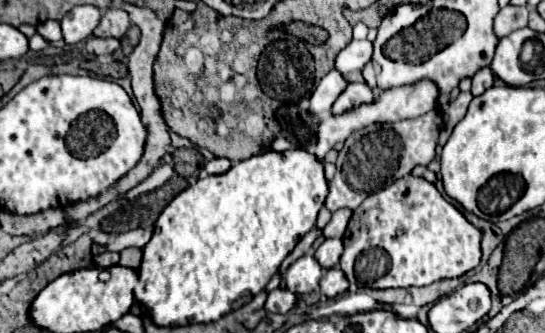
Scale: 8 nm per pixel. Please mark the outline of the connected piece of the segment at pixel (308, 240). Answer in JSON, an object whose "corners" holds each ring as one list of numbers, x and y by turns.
{"corners":[[314,227,312,231,308,231,300,241,298,241,298,245,294,247,294,251,282,261,282,265,280,265,280,271,284,273,298,257,302,257,302,255,306,255,310,249,312,249,312,243,314,243,314,239,316,237,322,237,322,229,318,229,318,227]]}

